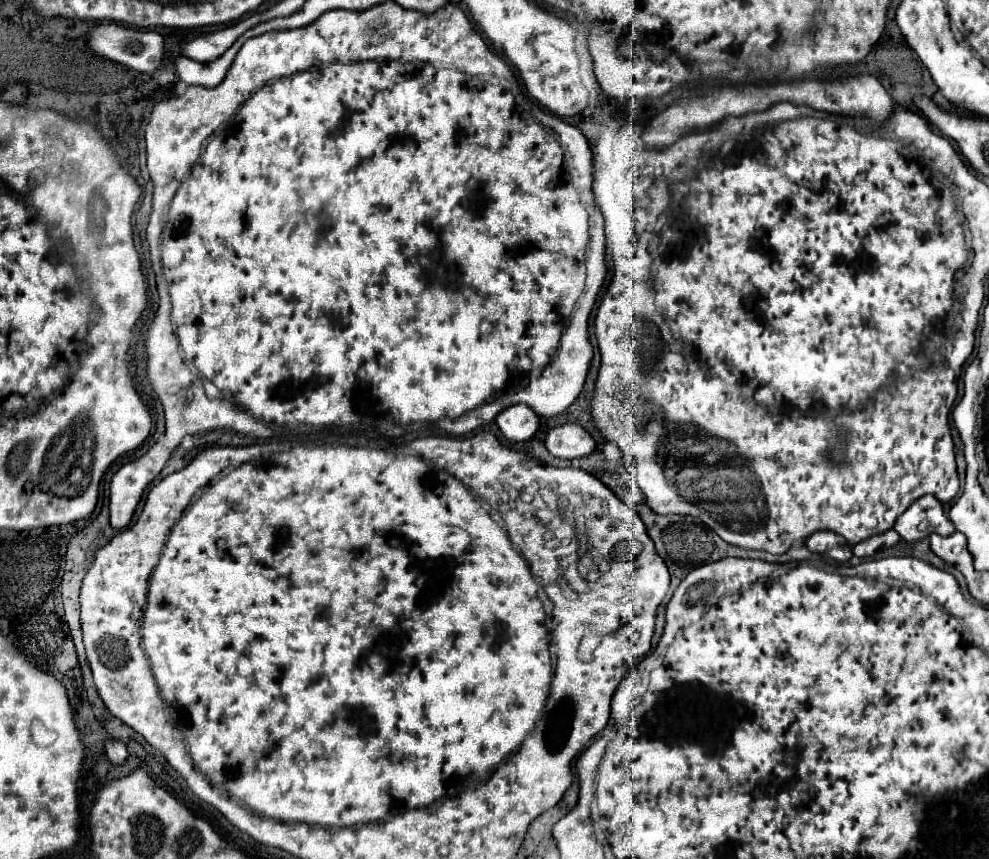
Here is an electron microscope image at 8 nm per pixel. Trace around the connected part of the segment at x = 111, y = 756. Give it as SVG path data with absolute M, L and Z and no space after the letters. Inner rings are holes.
M108 739L108 741L106 741L106 745L104 745L104 751L106 751L108 761L110 761L110 763L114 763L114 765L124 763L124 761L126 761L126 757L128 757L126 745L124 745L122 741L118 741L118 739Z

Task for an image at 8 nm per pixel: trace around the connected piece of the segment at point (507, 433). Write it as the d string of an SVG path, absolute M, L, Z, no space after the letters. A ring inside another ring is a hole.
M512 405L512 407L504 409L496 417L496 423L498 423L502 435L516 443L532 439L540 427L538 415L532 409L528 409L528 405Z

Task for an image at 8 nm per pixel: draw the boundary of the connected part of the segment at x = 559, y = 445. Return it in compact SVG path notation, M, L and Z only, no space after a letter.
M566 423L566 425L554 427L548 433L546 449L558 459L576 459L576 457L586 457L594 453L596 441L584 427L576 423Z

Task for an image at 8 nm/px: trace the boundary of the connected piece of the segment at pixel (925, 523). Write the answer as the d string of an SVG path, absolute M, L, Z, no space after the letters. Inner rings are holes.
M924 495L918 501L914 501L902 513L902 517L896 519L894 531L902 539L912 543L912 541L924 539L924 537L928 537L932 533L938 533L938 535L946 537L946 535L954 533L954 525L944 515L942 503L932 495Z

